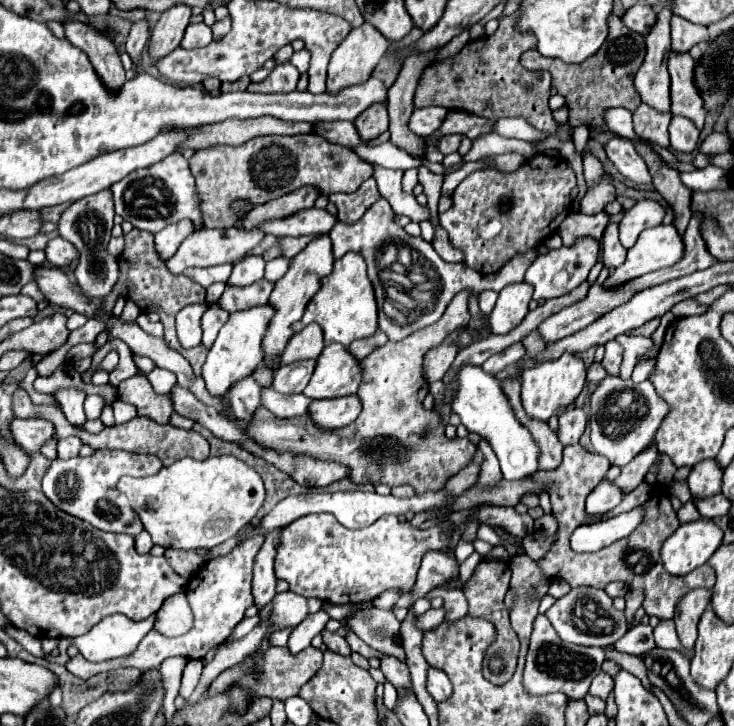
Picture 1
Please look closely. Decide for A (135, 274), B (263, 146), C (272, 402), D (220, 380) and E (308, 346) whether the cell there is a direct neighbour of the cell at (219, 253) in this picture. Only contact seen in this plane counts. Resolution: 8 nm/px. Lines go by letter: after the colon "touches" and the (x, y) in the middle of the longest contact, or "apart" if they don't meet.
A: touches (172, 271)
B: touches (219, 227)
C: apart
D: apart
E: apart

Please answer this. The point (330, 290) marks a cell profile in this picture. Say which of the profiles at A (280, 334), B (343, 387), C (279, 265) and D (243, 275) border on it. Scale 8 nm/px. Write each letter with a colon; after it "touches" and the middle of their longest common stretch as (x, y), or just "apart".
A: touches (311, 298)
B: touches (337, 343)
C: apart
D: apart

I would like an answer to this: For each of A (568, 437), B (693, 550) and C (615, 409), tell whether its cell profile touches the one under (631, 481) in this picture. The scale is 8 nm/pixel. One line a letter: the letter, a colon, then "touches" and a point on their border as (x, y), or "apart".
A: apart
B: apart
C: touches (638, 453)

